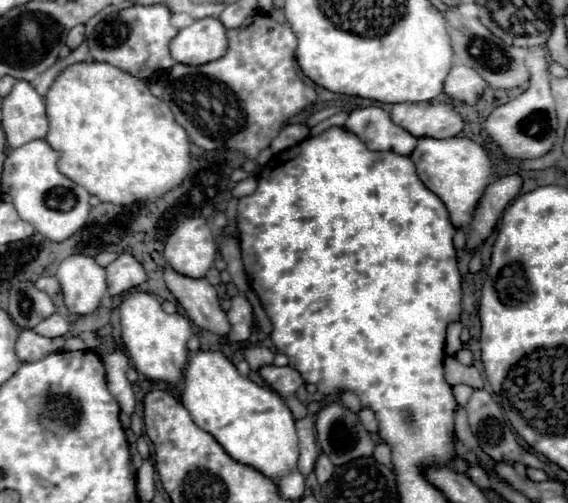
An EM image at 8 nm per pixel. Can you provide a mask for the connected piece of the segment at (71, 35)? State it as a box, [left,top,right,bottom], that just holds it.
[66,24,84,50]

